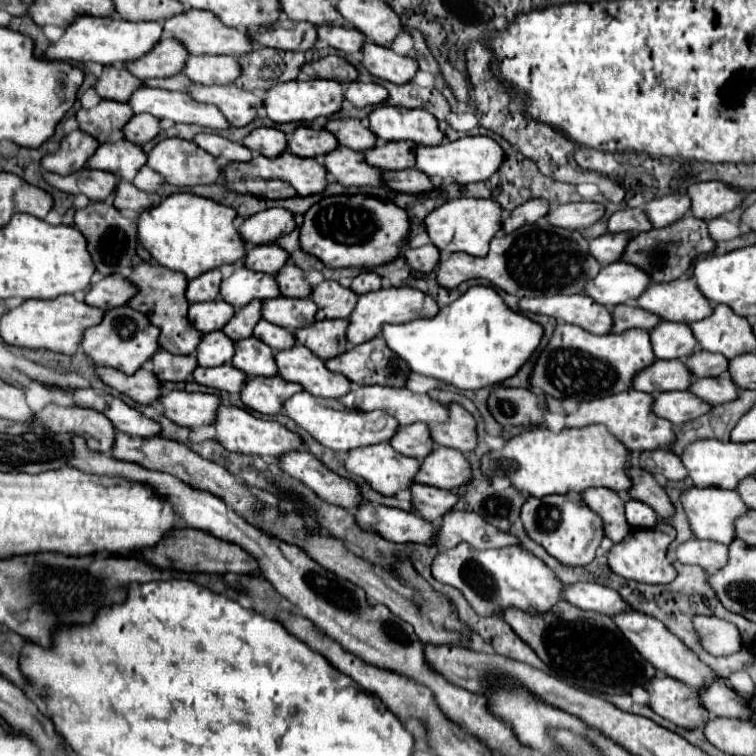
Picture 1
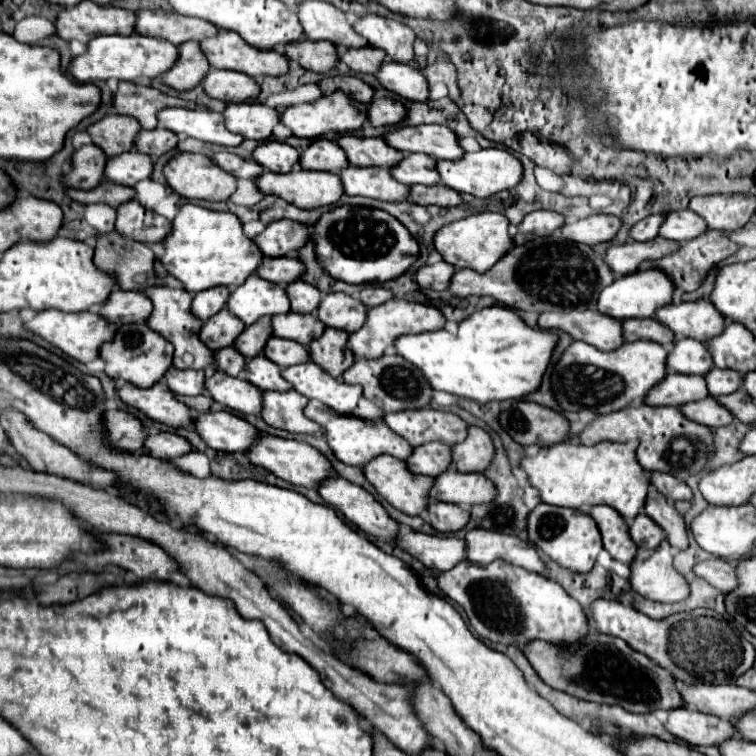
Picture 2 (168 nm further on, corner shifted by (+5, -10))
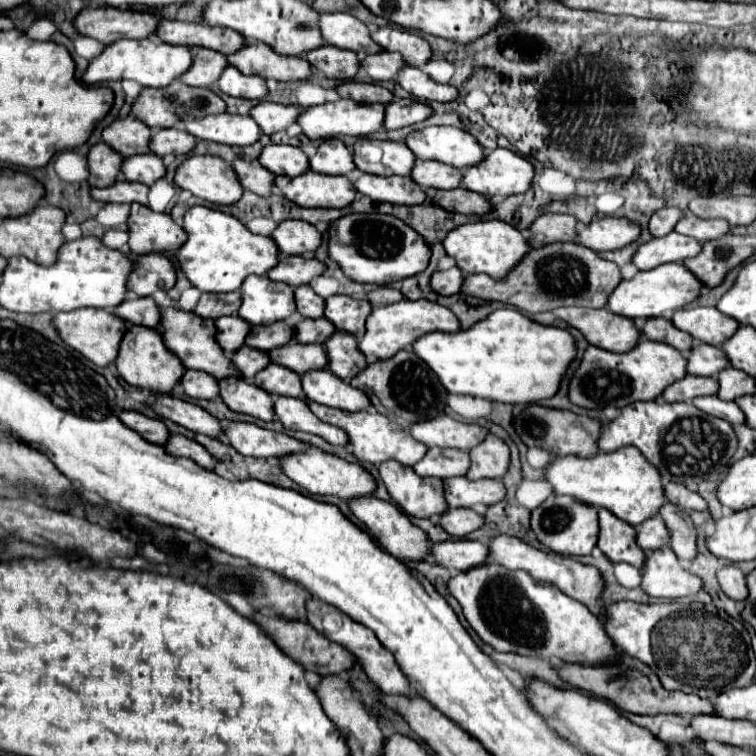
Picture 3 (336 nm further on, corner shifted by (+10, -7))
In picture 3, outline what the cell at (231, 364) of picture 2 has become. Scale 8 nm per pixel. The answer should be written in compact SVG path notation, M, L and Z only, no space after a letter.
M241 347L235 355L233 355L233 363L237 365L237 369L245 375L243 379L247 383L253 383L257 371L263 371L271 359L269 359L269 351L257 351L253 347Z

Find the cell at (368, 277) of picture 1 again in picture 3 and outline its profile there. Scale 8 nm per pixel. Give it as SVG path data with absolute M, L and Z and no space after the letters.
M383 285L383 287L377 287L377 289L373 289L371 293L367 293L367 299L369 299L369 303L371 303L373 307L383 307L383 305L401 301L401 299L403 299L403 293L397 291L397 289L393 289L393 287Z

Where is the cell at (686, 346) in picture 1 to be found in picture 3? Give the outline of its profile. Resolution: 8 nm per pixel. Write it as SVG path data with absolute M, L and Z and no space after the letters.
M699 343L691 349L687 355L687 371L691 375L717 375L717 371L723 371L729 367L729 361L725 359L725 353L719 347Z

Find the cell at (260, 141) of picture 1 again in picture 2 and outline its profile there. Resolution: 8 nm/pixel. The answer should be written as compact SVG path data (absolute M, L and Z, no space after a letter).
M278 140L262 142L252 152L252 158L270 172L290 172L292 166L298 162L298 156L300 152L296 148Z

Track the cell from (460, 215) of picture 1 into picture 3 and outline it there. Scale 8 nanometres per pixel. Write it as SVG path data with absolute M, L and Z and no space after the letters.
M479 219L475 223L461 225L445 237L443 245L447 255L457 261L457 267L465 275L485 273L493 279L505 279L505 275L513 271L513 267L525 257L525 251L529 251L529 243L525 241L525 237L515 227L499 219Z

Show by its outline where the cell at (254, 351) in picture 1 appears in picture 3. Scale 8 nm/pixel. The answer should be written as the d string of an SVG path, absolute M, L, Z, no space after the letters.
M271 363L267 369L263 369L263 371L257 373L257 377L255 377L255 385L261 387L261 389L265 389L265 391L271 393L271 395L297 397L297 399L305 399L305 401L309 403L309 399L307 399L303 387L301 387L301 377L299 377L295 371L289 371L287 367L281 367L281 365L275 365L275 363Z

